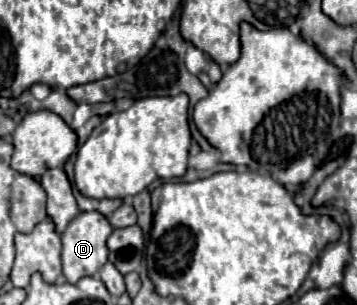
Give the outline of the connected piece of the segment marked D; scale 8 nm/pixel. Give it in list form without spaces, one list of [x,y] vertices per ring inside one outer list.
[[[81,212],[79,216],[75,216],[67,230],[61,234],[63,240],[63,250],[61,250],[61,260],[63,260],[63,274],[67,278],[67,282],[75,284],[79,278],[83,276],[95,276],[103,264],[107,262],[109,250],[107,250],[107,238],[113,232],[113,226],[109,224],[109,220],[101,214],[101,212]]]

